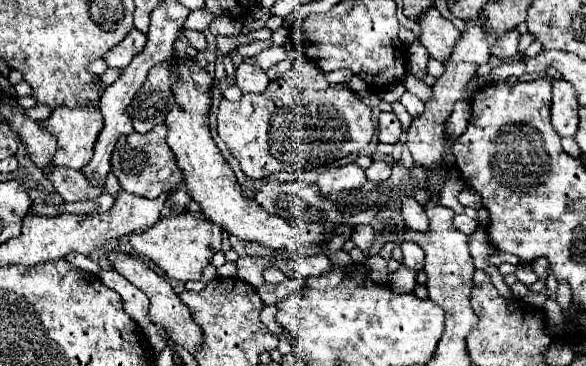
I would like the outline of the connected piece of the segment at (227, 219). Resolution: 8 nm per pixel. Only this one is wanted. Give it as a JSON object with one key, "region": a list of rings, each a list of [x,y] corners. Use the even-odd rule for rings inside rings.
{"region":[[[174,54],[178,60],[176,72],[180,76],[180,82],[174,86],[174,106],[166,116],[166,126],[168,126],[168,146],[178,158],[178,166],[184,172],[184,184],[192,198],[202,204],[202,212],[206,218],[210,218],[214,224],[222,226],[226,232],[242,238],[242,240],[254,240],[266,248],[282,250],[288,254],[294,254],[300,250],[300,246],[314,246],[320,242],[330,242],[336,236],[350,240],[354,234],[354,226],[348,224],[332,224],[330,220],[320,220],[320,222],[310,222],[310,224],[300,224],[296,220],[284,220],[280,216],[272,216],[262,210],[262,206],[256,200],[250,200],[244,196],[240,190],[240,184],[236,182],[236,176],[230,168],[230,164],[222,158],[218,146],[212,140],[210,134],[210,120],[208,120],[208,110],[210,110],[210,86],[212,78],[198,66],[184,56]]]}

